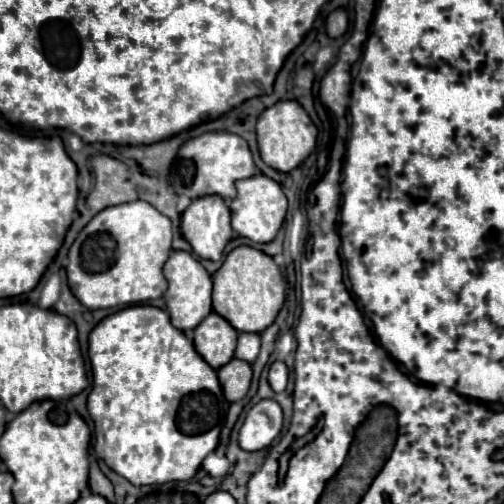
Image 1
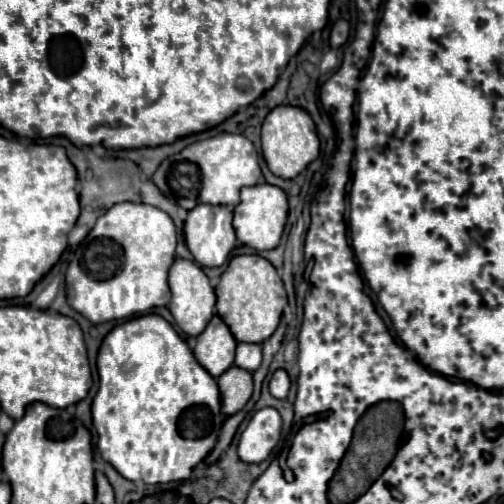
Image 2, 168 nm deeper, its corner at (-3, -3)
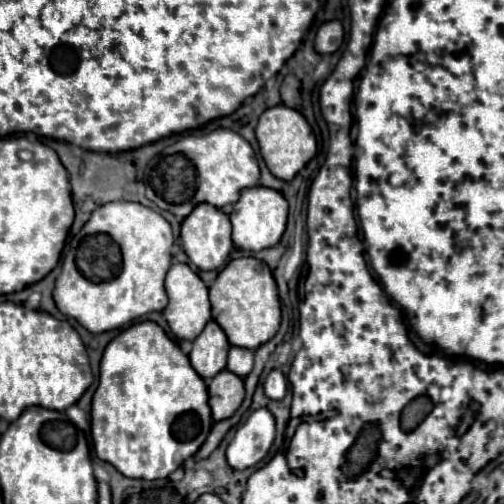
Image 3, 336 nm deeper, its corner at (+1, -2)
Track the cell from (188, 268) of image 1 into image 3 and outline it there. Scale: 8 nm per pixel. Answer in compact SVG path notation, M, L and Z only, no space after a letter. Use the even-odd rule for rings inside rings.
M172 263L168 275L166 275L166 293L168 293L168 305L162 311L172 333L178 339L196 339L204 325L210 321L210 301L208 301L208 287L204 281L186 265L186 263Z

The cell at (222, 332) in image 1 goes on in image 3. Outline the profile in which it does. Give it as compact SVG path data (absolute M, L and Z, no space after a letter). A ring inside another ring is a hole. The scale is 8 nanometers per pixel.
M210 321L204 327L204 331L194 339L194 347L190 351L190 363L202 379L212 379L222 369L226 369L228 351L230 343L226 339L226 333L216 321Z

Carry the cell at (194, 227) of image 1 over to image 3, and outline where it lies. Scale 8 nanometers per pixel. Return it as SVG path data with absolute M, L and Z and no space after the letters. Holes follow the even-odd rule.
M200 203L200 207L196 207L196 211L192 211L192 215L188 215L182 221L180 239L182 239L182 249L198 269L204 269L204 271L220 269L232 251L230 219L222 209L212 207L210 203Z

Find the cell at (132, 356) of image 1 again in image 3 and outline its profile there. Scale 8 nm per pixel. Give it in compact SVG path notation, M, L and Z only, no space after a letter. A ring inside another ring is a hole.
M140 321L118 333L104 349L100 361L100 381L92 399L92 439L96 455L132 479L166 479L186 459L194 457L208 431L212 413L208 407L208 387L192 369L188 355L182 353L166 331L154 321Z

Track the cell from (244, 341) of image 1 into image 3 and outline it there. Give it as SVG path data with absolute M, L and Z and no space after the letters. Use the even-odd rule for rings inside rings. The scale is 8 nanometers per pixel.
M230 347L228 351L228 371L246 377L252 371L254 365L254 351L244 349L244 347Z

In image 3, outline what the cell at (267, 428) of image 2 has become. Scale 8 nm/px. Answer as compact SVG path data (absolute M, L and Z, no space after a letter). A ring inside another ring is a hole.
M256 409L236 431L226 449L232 469L248 469L260 463L274 443L274 415L268 409Z

